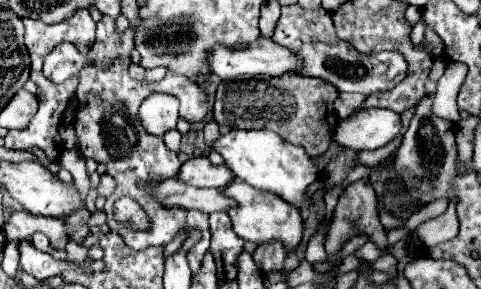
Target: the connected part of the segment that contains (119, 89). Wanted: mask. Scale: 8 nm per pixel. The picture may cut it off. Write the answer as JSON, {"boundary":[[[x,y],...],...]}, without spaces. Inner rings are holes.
{"boundary":[[[103,16],[103,20],[97,24],[97,42],[87,54],[77,52],[77,48],[69,42],[57,44],[45,58],[43,72],[45,72],[45,78],[49,78],[55,84],[65,82],[69,76],[79,76],[79,86],[77,86],[79,108],[77,108],[77,116],[75,116],[79,150],[85,158],[103,162],[107,166],[107,174],[111,174],[117,180],[115,192],[105,202],[107,216],[113,218],[113,204],[121,196],[131,196],[145,208],[145,212],[153,224],[151,230],[147,230],[147,232],[133,232],[127,226],[117,224],[113,220],[113,224],[115,224],[113,230],[119,230],[133,250],[143,250],[147,246],[169,244],[177,236],[177,232],[185,226],[187,220],[185,220],[183,208],[163,206],[149,190],[149,186],[155,182],[161,182],[165,178],[177,178],[181,162],[177,160],[175,152],[167,150],[167,146],[163,144],[163,138],[155,138],[141,128],[137,110],[149,94],[167,92],[167,94],[173,94],[175,98],[179,98],[181,116],[187,122],[201,122],[207,116],[207,96],[197,84],[185,80],[183,76],[177,76],[177,74],[167,74],[157,84],[145,84],[145,82],[133,80],[127,72],[127,68],[131,64],[131,58],[129,58],[131,48],[133,48],[131,28],[125,34],[117,34],[113,18]]]}

